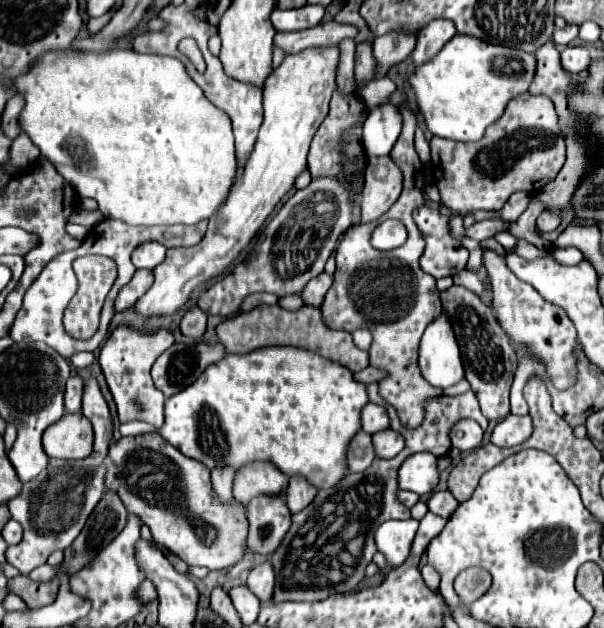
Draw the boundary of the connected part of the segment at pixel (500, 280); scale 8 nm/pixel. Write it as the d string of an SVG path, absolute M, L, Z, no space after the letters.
M485 248L483 250L483 266L485 266L487 274L491 276L491 286L493 286L491 308L495 310L501 328L515 342L517 350L521 350L521 346L527 346L535 356L539 356L547 364L547 372L559 390L569 388L575 382L573 350L577 346L577 332L575 332L575 324L571 324L567 312L559 306L543 300L539 296L539 292L535 288L531 288L527 282L521 282L507 268L505 256L499 256L497 252Z

